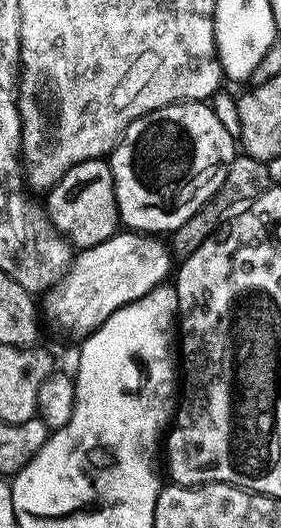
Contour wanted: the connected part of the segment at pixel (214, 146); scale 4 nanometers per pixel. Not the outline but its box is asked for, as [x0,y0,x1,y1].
[108,101,238,235]

